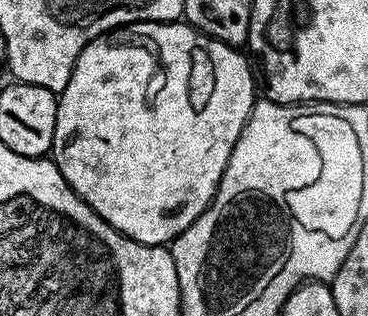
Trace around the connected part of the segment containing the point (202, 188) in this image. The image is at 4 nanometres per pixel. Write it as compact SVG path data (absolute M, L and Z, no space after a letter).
M179 20L132 22L112 30L110 34L104 34L102 38L94 38L77 56L69 84L65 84L58 95L57 128L53 132L53 144L49 151L55 167L83 202L89 204L89 208L93 208L93 212L104 218L117 233L146 246L163 246L174 242L176 236L197 221L207 211L207 205L214 200L221 176L229 164L229 156L241 136L241 128L245 128L247 117L257 101L255 78L247 63L248 55L243 53L242 49L218 42L216 38Z

